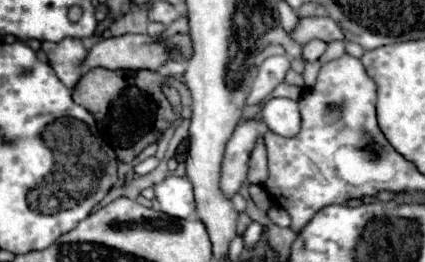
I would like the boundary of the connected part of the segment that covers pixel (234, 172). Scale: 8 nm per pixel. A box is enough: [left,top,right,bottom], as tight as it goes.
[219,120,261,198]

